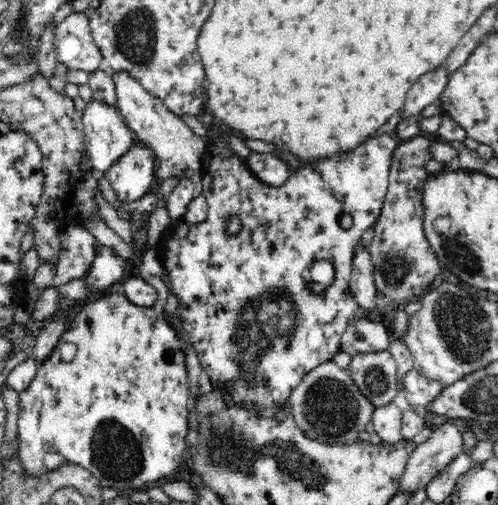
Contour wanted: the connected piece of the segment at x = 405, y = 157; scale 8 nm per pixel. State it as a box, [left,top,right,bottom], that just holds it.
[367,135,443,306]

